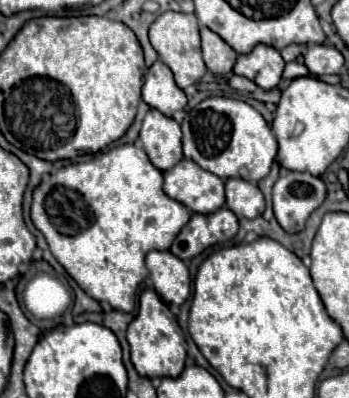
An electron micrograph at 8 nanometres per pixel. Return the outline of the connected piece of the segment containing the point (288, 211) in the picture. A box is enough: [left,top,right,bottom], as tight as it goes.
[272,169,324,233]

